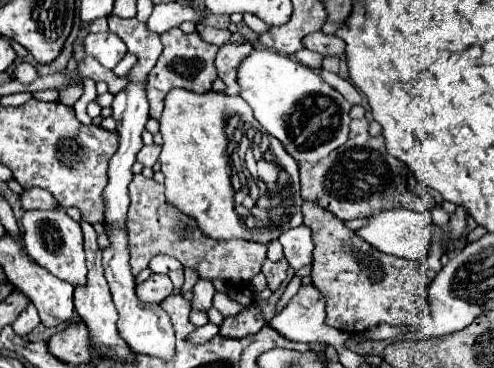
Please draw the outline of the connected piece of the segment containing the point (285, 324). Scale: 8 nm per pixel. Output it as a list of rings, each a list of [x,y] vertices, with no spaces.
[[[313,285],[301,287],[299,293],[289,301],[289,305],[277,317],[273,317],[267,325],[275,329],[279,335],[283,335],[285,339],[291,339],[297,343],[327,343],[327,345],[333,345],[335,349],[343,349],[343,343],[351,337],[349,333],[329,327],[325,323],[325,301]]]

